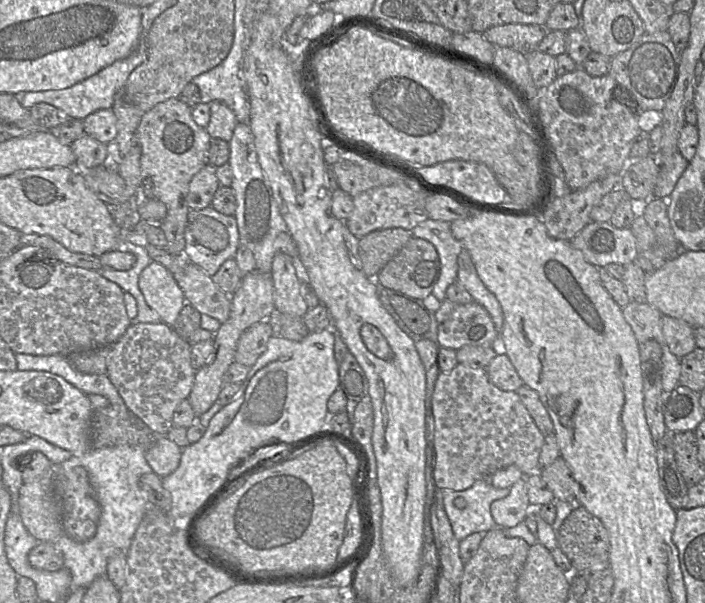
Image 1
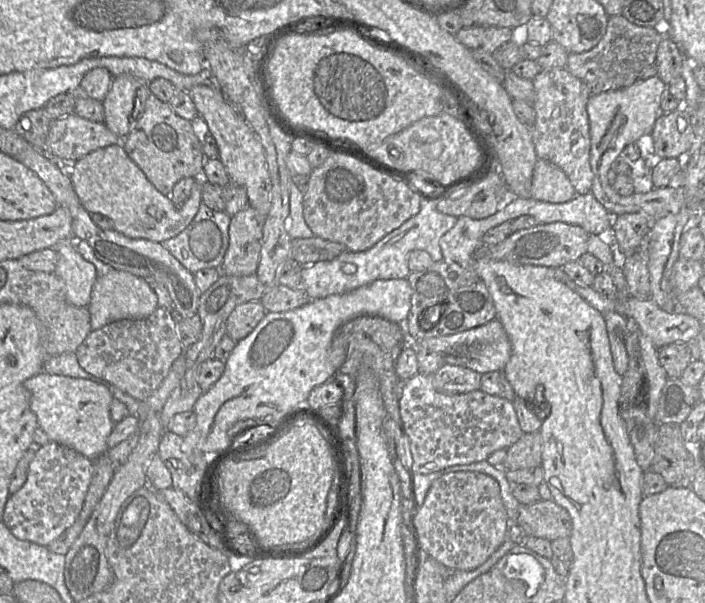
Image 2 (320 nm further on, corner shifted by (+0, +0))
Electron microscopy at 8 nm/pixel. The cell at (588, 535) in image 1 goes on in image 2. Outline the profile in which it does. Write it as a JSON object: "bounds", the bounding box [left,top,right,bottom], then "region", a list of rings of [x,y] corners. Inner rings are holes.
{"bounds":[515,500,572,541],"region":[[[540,500],[531,505],[521,505],[515,521],[527,536],[554,541],[559,538],[570,538],[572,520],[563,507],[553,500]]]}

